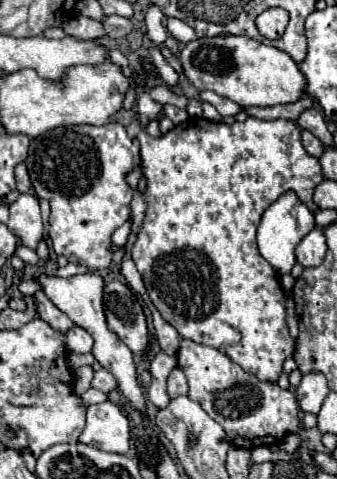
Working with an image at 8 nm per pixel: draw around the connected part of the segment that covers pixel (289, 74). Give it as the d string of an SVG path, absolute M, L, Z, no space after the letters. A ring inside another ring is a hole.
M215 36L187 42L179 54L183 74L199 90L213 90L245 108L289 104L303 96L305 76L289 54L265 46L249 36Z

